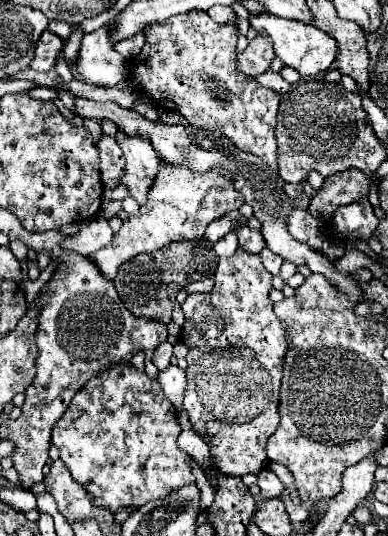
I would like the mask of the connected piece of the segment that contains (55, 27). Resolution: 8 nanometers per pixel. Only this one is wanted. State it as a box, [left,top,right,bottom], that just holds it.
[48,21,72,40]

